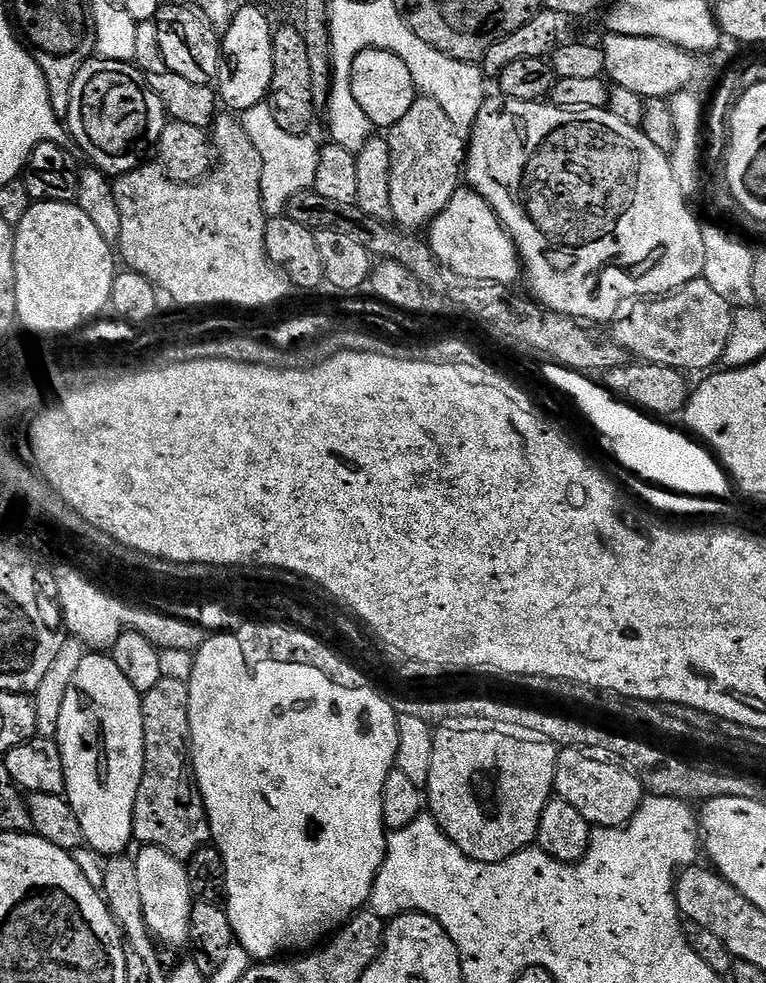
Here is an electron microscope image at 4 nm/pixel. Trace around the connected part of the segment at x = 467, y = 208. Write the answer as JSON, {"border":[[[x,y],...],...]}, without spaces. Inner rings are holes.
{"border":[[[462,186],[454,198],[431,221],[426,241],[437,259],[456,275],[478,281],[514,282],[521,275],[519,257],[508,231],[486,200],[471,187]]]}

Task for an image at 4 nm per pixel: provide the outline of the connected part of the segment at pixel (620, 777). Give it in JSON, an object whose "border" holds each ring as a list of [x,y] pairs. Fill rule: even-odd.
{"border":[[[560,748],[554,774],[555,795],[570,802],[570,806],[596,828],[622,828],[634,818],[644,800],[644,783],[631,767],[611,759],[595,760],[592,756],[595,755],[578,748]]]}

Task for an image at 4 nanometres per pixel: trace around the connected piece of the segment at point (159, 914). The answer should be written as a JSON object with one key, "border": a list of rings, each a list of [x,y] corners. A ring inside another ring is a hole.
{"border":[[[144,846],[139,850],[141,852],[135,853],[134,859],[138,872],[139,893],[142,894],[142,914],[145,915],[146,926],[161,945],[169,944],[172,948],[180,948],[184,943],[187,945],[192,939],[190,914],[192,913],[194,897],[185,861],[179,860],[178,857],[172,856],[158,846]]]}

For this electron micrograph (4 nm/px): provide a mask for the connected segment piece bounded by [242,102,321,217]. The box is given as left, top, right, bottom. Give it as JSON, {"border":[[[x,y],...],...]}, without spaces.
{"border":[[[265,102],[246,110],[242,114],[242,123],[250,142],[258,146],[262,158],[262,204],[269,217],[282,216],[287,213],[290,198],[315,189],[318,174],[318,158],[321,145],[311,140],[311,135],[290,134],[278,126],[271,103]]]}

